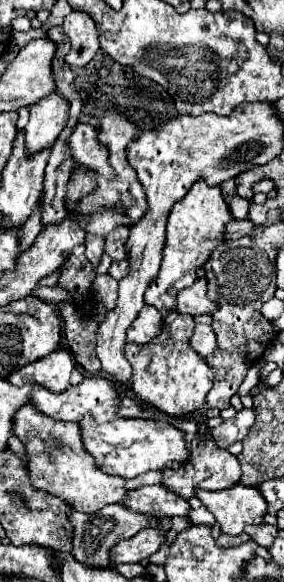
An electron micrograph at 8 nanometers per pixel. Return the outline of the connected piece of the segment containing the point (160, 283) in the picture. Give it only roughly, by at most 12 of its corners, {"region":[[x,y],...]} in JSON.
{"region":[[199,180],[171,208],[145,304],[167,314],[223,242],[231,212]]}

